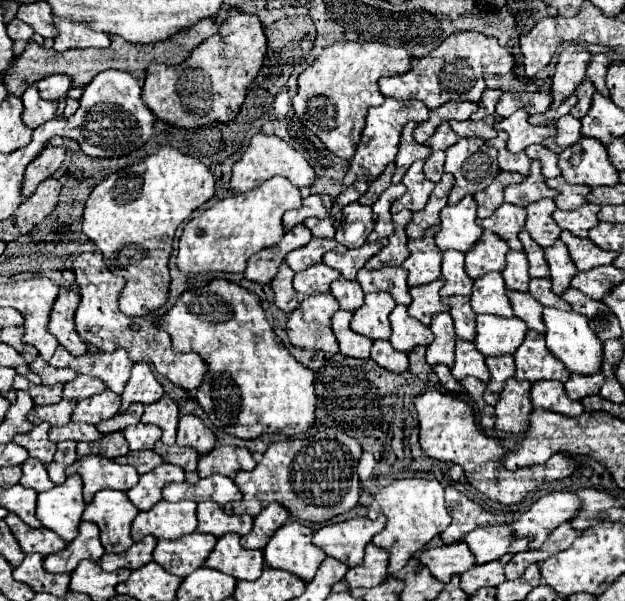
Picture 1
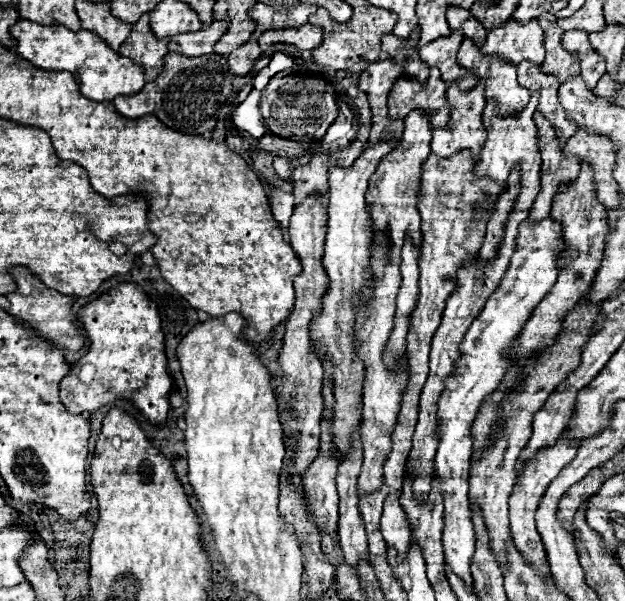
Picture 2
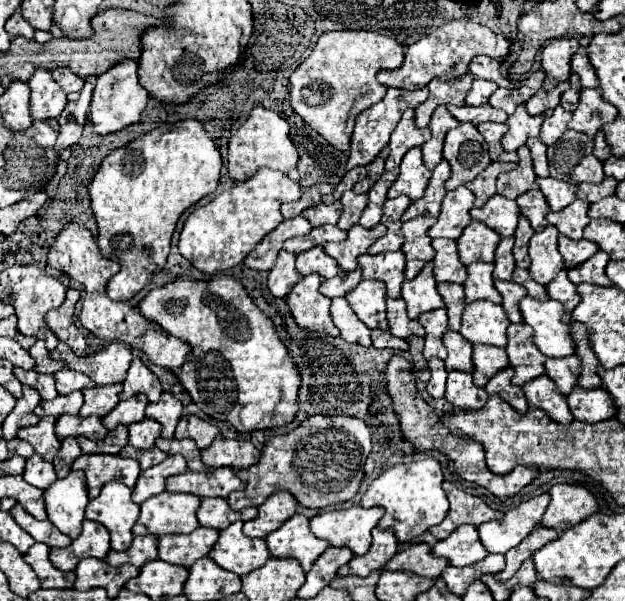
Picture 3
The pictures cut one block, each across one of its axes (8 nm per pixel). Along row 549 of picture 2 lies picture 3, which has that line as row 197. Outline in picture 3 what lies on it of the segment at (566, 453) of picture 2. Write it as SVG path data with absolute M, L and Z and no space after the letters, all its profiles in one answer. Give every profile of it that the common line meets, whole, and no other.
M528 190L528 192L520 194L516 198L516 204L520 206L520 212L530 220L530 224L536 232L546 228L546 224L548 224L546 214L550 212L550 208L540 190Z

